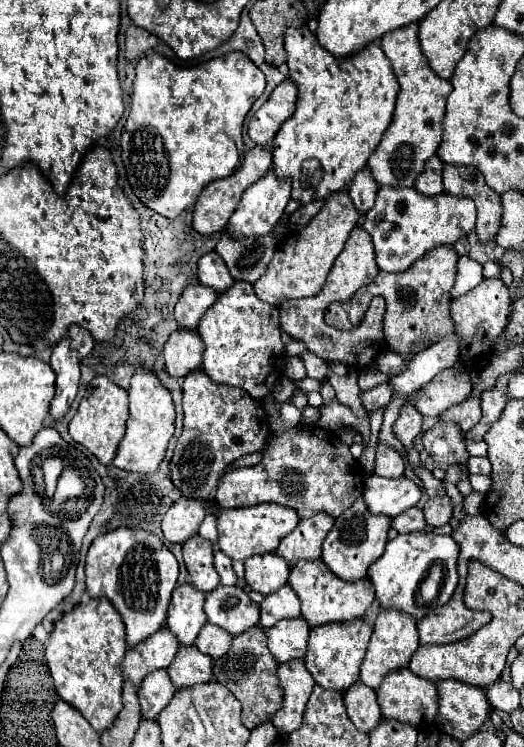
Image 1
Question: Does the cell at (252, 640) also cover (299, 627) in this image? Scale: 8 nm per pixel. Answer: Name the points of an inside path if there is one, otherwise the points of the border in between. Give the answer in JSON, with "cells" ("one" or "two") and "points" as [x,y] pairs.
{"cells":"two","points":[[265,630],[268,639],[269,651],[271,652],[271,655],[273,655],[273,657],[278,661],[278,664]]}

